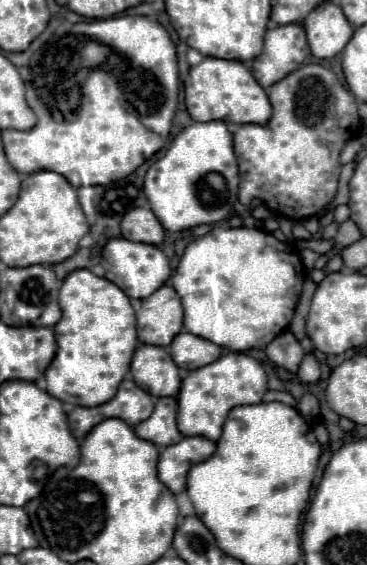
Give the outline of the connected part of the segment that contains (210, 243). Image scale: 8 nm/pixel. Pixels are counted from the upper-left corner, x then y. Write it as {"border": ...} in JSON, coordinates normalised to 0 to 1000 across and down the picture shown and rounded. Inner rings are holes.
{"border":[[[580,404],[553,421],[531,421],[493,457],[466,499],[482,513],[499,549],[504,549],[504,584],[586,605],[629,623],[668,623],[684,616],[722,616],[771,581],[787,577],[793,556],[804,552],[820,503],[831,492],[831,474],[809,446],[755,421],[678,404]]]}

